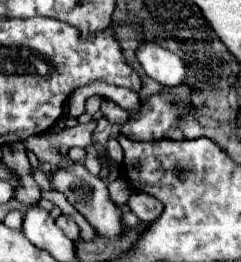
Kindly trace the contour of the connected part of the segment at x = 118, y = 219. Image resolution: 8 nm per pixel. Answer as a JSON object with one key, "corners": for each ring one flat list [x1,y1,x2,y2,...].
{"corners":[[68,164,66,168,60,168,54,178,52,178,54,190,66,194,68,202,92,224,92,228,102,236,102,238,120,238,124,224,122,224,122,212,120,208,110,200,108,196,108,188,106,182,102,182,100,178,92,176,82,164]]}

